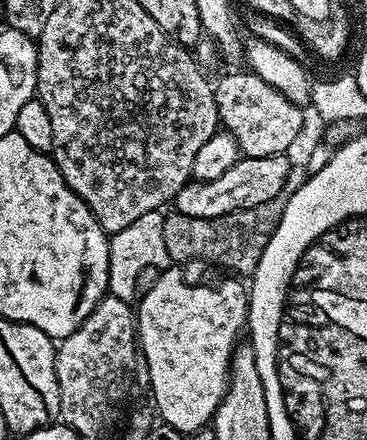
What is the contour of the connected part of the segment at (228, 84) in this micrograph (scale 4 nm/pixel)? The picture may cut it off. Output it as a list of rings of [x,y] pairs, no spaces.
[[[244,73],[225,74],[215,82],[213,99],[217,105],[218,123],[235,138],[244,157],[258,158],[286,153],[305,124],[302,107],[291,103],[257,74]]]

